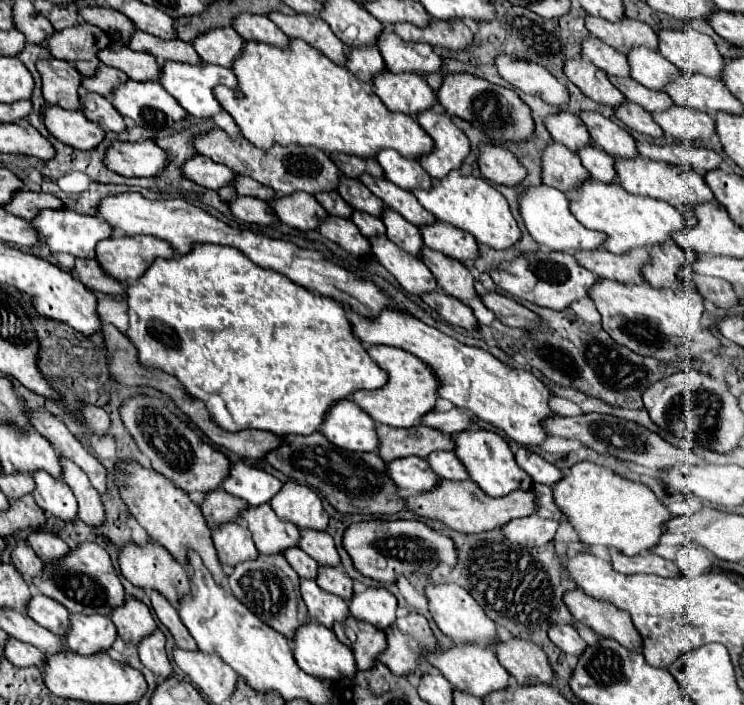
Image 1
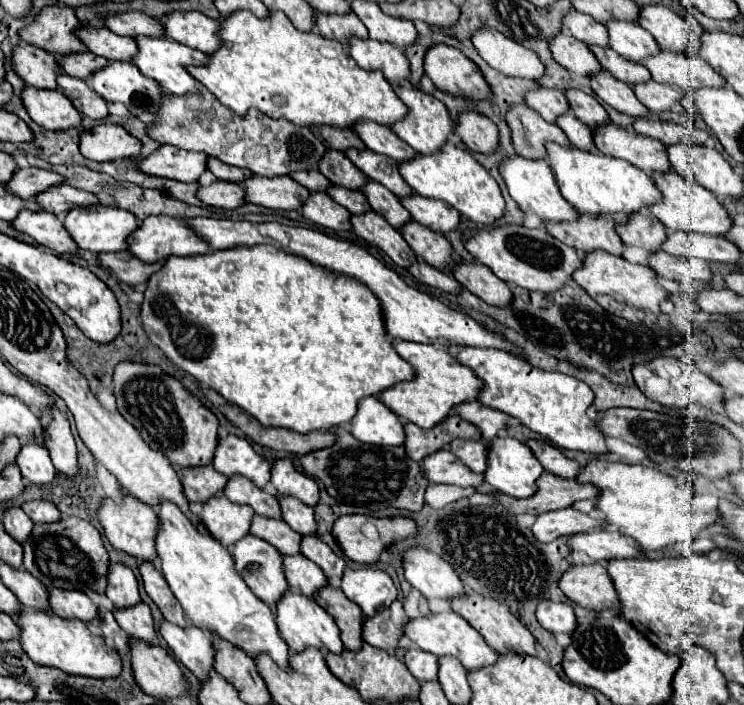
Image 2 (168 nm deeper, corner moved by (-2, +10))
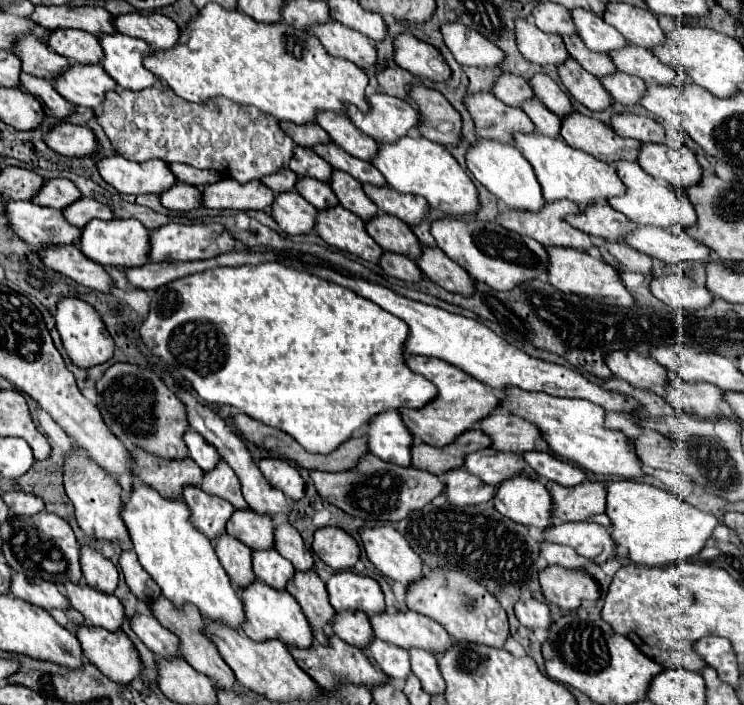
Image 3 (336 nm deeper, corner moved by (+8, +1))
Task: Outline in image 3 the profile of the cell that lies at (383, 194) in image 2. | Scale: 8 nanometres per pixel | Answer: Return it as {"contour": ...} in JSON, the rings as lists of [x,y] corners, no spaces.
{"contour":[[[332,172],[332,180],[330,180],[330,188],[336,192],[340,204],[344,208],[348,208],[350,212],[358,214],[360,218],[364,218],[364,222],[372,220],[374,214],[378,216],[378,206],[364,194],[362,184],[358,180],[354,180],[350,174],[346,172]]]}

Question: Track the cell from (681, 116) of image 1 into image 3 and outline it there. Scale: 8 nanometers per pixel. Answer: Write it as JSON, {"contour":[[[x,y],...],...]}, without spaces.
{"contour":[[[622,72],[614,74],[614,78],[604,78],[602,84],[610,92],[610,96],[614,96],[614,100],[624,106],[640,104],[642,96],[646,94],[644,80],[640,80],[638,76],[626,76]]]}

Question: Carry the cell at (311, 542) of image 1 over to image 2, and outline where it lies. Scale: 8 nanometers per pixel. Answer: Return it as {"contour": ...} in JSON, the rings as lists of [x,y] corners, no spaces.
{"contour":[[[274,493],[274,497],[280,501],[280,511],[282,511],[282,519],[300,535],[314,535],[316,533],[316,521],[314,521],[314,511],[312,507],[304,505],[302,501],[298,501],[296,497],[288,497],[288,495],[278,495]]]}

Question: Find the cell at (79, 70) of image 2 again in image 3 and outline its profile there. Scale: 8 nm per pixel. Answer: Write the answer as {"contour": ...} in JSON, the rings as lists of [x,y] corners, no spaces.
{"contour":[[[36,36],[20,38],[12,52],[22,60],[22,72],[46,80],[58,78],[62,70],[68,70],[70,66],[70,62],[64,56],[56,54],[54,50],[48,50],[48,46],[42,44]]]}

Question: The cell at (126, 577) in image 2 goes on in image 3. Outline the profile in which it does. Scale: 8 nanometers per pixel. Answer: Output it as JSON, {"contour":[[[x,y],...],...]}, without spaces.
{"contour":[[[82,546],[82,574],[88,586],[102,590],[104,594],[114,594],[118,588],[118,568],[88,546]]]}

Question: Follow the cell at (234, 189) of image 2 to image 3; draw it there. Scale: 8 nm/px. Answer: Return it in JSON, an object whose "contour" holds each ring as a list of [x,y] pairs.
{"contour":[[[186,182],[174,184],[172,190],[164,192],[160,198],[166,208],[176,212],[190,212],[202,206],[202,192],[194,186],[188,186]]]}

